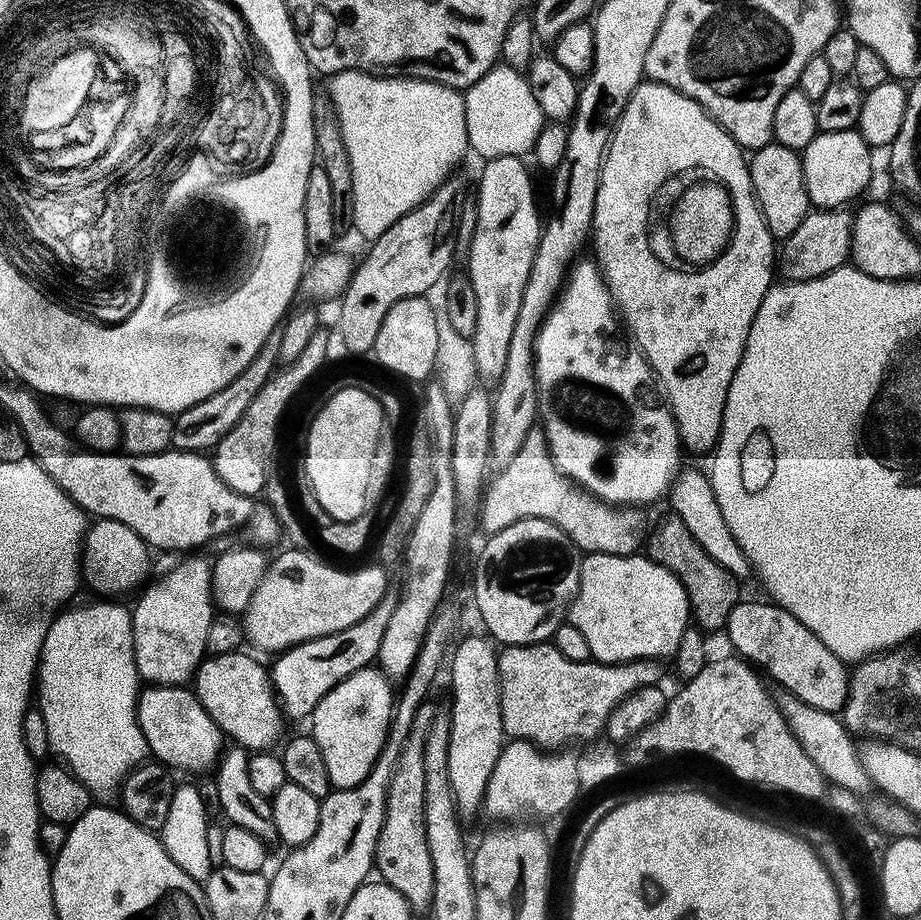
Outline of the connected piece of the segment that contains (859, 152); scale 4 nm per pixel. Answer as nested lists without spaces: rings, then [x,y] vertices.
[[[858,130],[817,132],[800,158],[809,205],[813,209],[843,208],[851,205],[851,200],[859,201],[872,180],[872,156],[873,149]]]

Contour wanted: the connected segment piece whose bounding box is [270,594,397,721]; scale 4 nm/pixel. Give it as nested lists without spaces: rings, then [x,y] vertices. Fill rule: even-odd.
[[[386,594],[374,606],[366,618],[354,622],[354,626],[346,626],[346,630],[338,630],[334,634],[326,634],[322,638],[307,640],[295,644],[279,653],[270,664],[272,685],[276,687],[276,695],[281,709],[289,721],[311,717],[312,711],[350,674],[369,667],[379,657],[382,646],[382,634],[386,634],[386,626],[390,626],[390,617],[394,615],[397,597]]]

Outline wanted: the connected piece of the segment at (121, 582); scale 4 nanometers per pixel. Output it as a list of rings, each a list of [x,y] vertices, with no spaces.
[[[96,520],[83,537],[80,554],[83,583],[101,592],[104,595],[101,597],[124,598],[120,596],[127,592],[135,593],[149,579],[148,555],[148,545],[141,536],[134,534],[134,530],[130,530],[130,526],[122,526],[122,522],[113,520]]]

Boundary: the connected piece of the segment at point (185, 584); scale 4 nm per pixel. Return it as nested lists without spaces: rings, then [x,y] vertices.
[[[173,555],[169,559],[172,561],[157,576],[155,573],[135,597],[136,608],[131,614],[136,669],[141,681],[149,685],[187,685],[208,652],[206,633],[214,615],[212,570],[209,561],[200,556]]]

